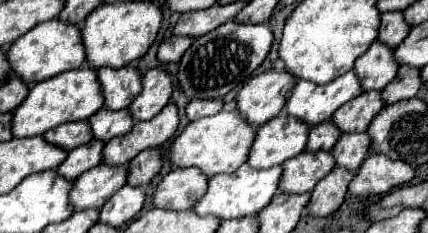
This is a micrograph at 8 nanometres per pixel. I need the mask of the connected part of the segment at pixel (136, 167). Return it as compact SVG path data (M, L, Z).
M152 148L152 150L144 150L138 156L134 156L128 164L128 174L126 174L126 184L136 188L136 186L144 186L148 184L162 166L162 158L160 158L160 150Z

